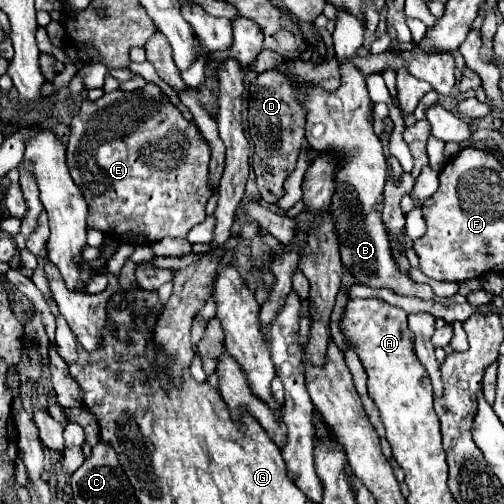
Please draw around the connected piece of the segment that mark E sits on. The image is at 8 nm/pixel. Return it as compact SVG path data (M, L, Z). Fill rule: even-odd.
M148 84L142 90L134 90L134 92L122 92L122 90L114 90L110 94L104 94L100 100L90 102L84 100L80 112L72 118L70 122L70 136L68 136L68 168L70 168L70 176L74 178L76 186L80 188L86 204L88 204L88 226L100 230L106 238L112 238L116 242L122 244L132 244L132 246L140 246L140 244L154 244L166 236L174 236L174 238L186 238L186 234L190 232L190 228L194 228L196 224L200 224L206 218L206 202L210 198L210 190L208 190L208 162L210 162L210 148L206 146L204 138L200 136L198 128L194 124L190 124L188 120L182 118L180 110L160 92L160 88Z

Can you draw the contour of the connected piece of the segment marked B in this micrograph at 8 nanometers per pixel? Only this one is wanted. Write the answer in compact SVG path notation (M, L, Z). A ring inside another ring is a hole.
M344 62L340 68L342 84L338 90L328 92L316 85L305 85L298 92L298 102L306 110L306 140L316 152L334 152L344 158L340 172L336 176L336 192L332 196L330 212L336 218L336 234L340 240L342 264L348 274L352 274L360 284L370 288L388 288L396 294L418 296L432 300L434 292L428 284L416 284L408 276L400 274L394 264L388 232L382 224L382 192L388 178L386 156L382 144L372 132L370 114L370 96L366 90L366 78L350 64ZM324 124L324 134L320 138L312 136L312 126ZM378 206L378 208L376 208Z

